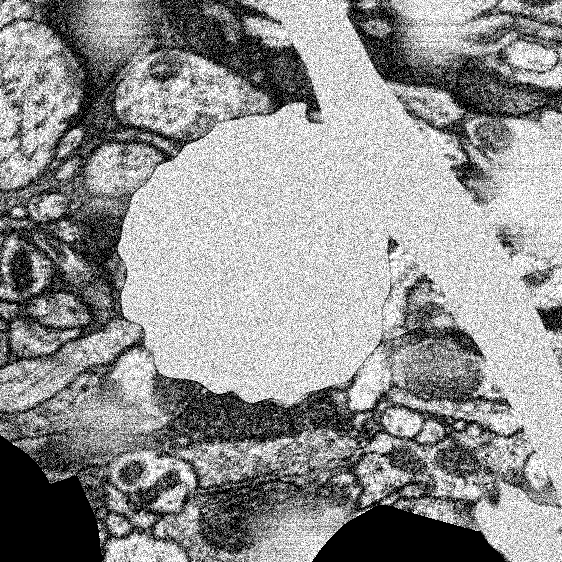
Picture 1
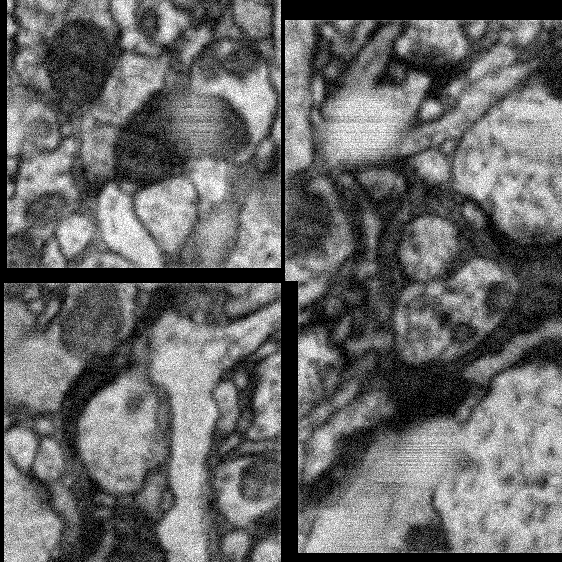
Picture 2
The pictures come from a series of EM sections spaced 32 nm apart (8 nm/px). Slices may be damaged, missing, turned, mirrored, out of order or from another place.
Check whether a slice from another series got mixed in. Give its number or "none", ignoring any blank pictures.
none

